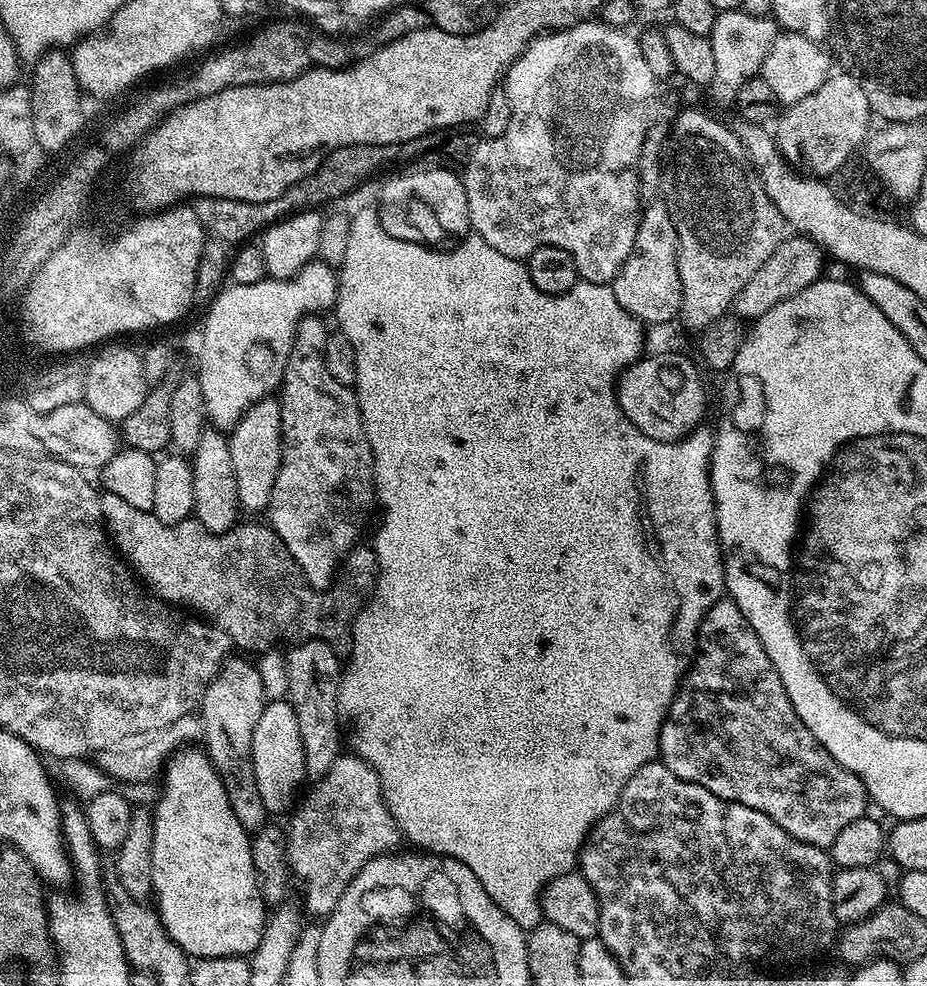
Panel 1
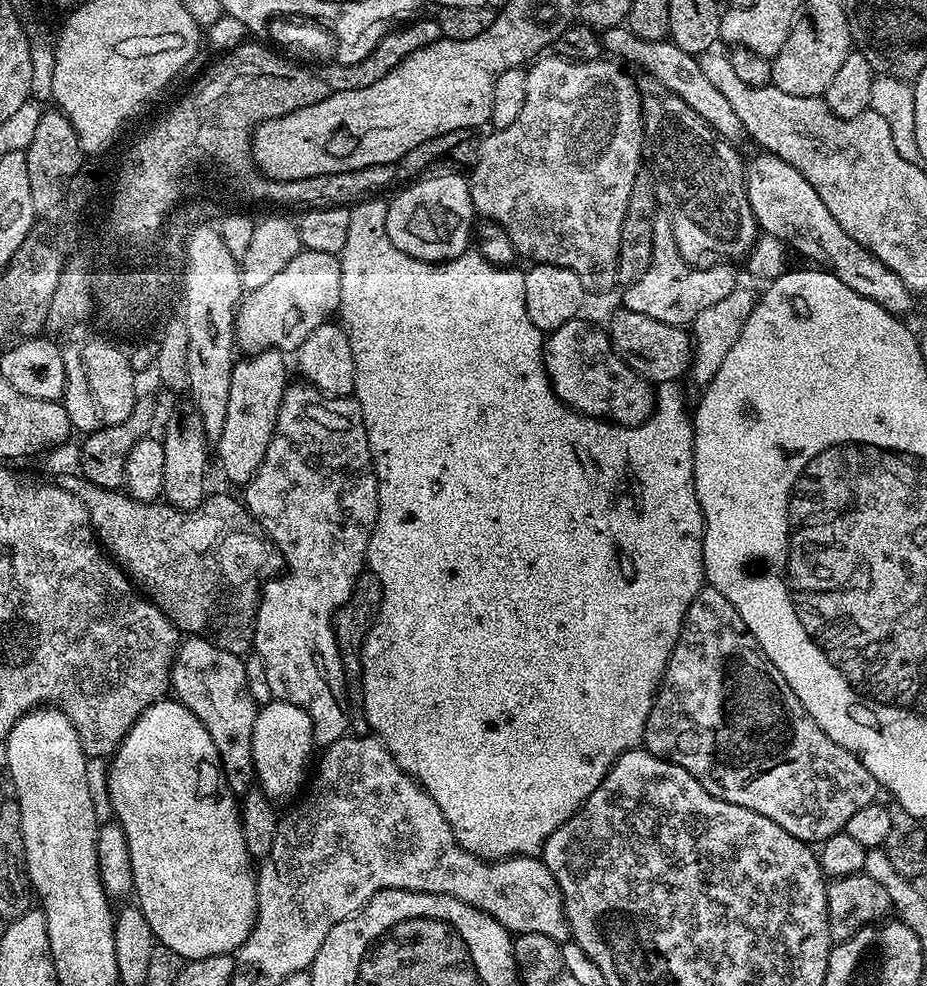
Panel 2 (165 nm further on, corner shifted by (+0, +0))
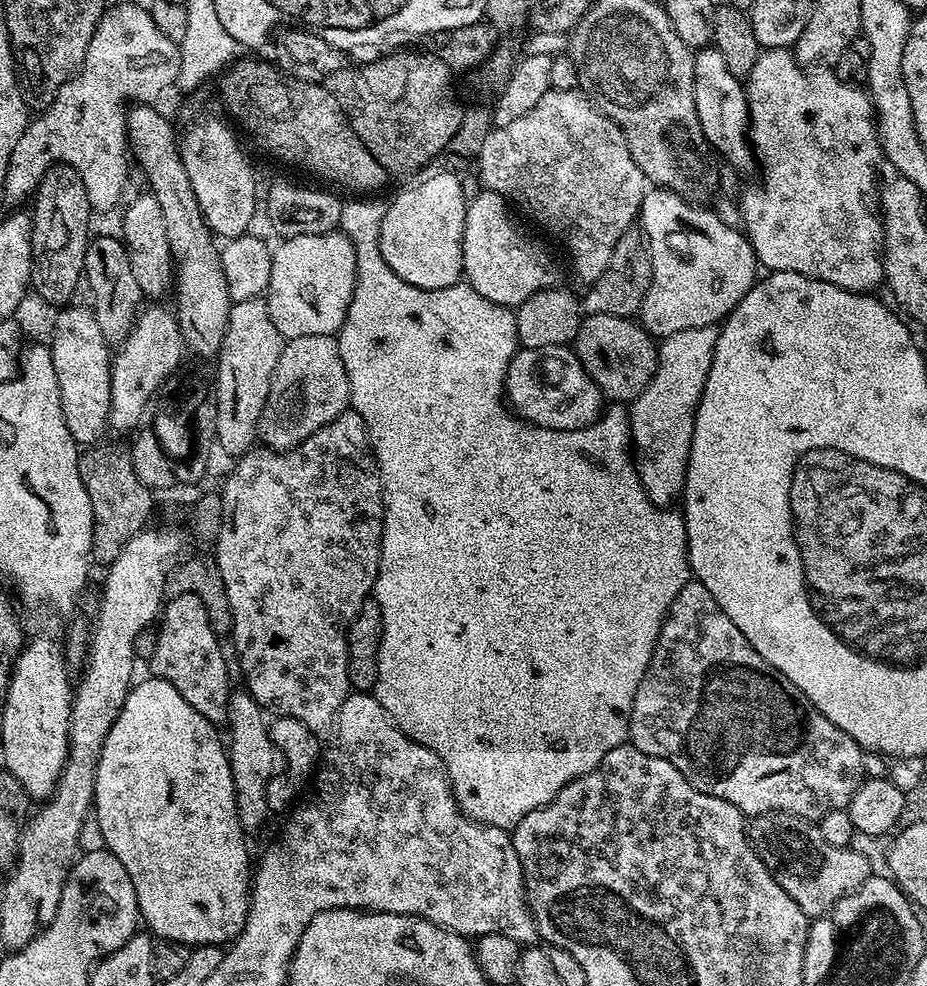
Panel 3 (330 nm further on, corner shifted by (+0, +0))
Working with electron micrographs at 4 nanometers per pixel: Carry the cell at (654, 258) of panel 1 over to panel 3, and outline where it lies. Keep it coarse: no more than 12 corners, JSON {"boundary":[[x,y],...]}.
{"boundary":[[649,187],[638,313],[663,338],[719,325],[758,279],[739,227]]}

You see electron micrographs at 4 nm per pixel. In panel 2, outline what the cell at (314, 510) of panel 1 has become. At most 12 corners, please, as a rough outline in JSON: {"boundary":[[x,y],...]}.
{"boundary":[[289,383],[242,503],[284,555],[254,652],[313,745],[378,486],[362,406]]}

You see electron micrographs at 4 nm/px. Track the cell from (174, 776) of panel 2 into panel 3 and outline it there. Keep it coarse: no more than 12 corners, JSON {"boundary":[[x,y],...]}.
{"boundary":[[133,683],[94,818],[160,940],[227,945],[253,865],[225,741]]}

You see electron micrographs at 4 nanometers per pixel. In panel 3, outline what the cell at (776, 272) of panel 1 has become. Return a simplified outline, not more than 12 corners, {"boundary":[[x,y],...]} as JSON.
{"boundary":[[719,327],[663,337],[631,401],[640,481],[667,509],[684,491]]}

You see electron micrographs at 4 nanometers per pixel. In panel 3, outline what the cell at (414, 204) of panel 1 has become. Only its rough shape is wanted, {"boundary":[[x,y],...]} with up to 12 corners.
{"boundary":[[452,172],[384,209],[380,249],[410,286],[461,283],[466,195]]}

